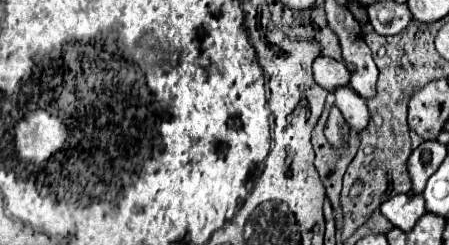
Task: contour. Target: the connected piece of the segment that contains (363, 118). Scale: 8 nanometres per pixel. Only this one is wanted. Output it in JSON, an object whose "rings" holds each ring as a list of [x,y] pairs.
{"rings":[[[342,85],[342,89],[334,89],[334,97],[336,97],[334,105],[342,111],[346,123],[350,125],[350,129],[360,133],[370,121],[370,111],[366,107],[366,99],[362,99],[348,85]]]}

